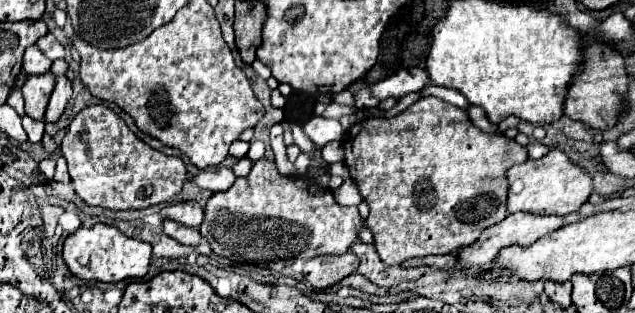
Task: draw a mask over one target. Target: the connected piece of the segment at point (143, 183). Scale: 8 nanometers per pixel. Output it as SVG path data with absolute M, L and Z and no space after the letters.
M107 106L83 108L67 128L61 152L69 164L75 192L89 206L109 210L139 210L169 202L181 192L187 170L181 158L165 156L141 142L127 124Z

